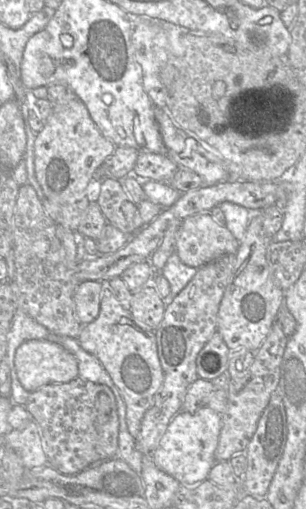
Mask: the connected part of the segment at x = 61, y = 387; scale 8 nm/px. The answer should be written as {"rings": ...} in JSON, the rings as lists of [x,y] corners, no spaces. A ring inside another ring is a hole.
{"rings":[[[80,377],[68,383],[47,384],[30,393],[24,407],[39,426],[48,464],[62,474],[74,475],[92,464],[100,464],[116,456],[118,410],[114,393],[108,386]],[[99,393],[107,394],[110,399],[111,412],[108,421],[104,424],[96,421],[95,402]]]}

